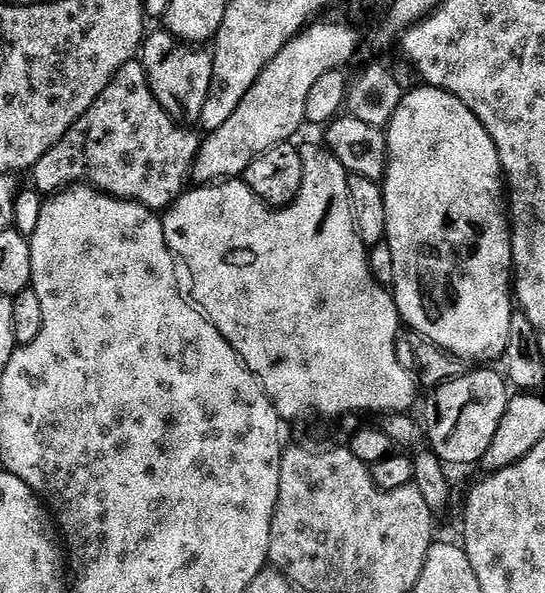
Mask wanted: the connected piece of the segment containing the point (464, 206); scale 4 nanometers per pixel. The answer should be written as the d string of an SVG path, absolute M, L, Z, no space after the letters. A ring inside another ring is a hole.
M420 85L414 91L406 90L401 96L401 104L395 117L387 128L389 141L389 167L385 171L383 190L387 205L387 229L385 239L391 249L391 258L395 260L395 281L391 284L391 294L397 303L397 312L401 315L404 326L416 334L442 347L444 351L462 361L474 359L474 364L489 365L492 359L500 360L507 349L507 337L511 337L511 317L515 310L515 276L513 274L513 250L511 249L511 216L507 210L507 187L502 179L501 158L495 141L487 129L467 109L459 97L447 93L438 87Z

